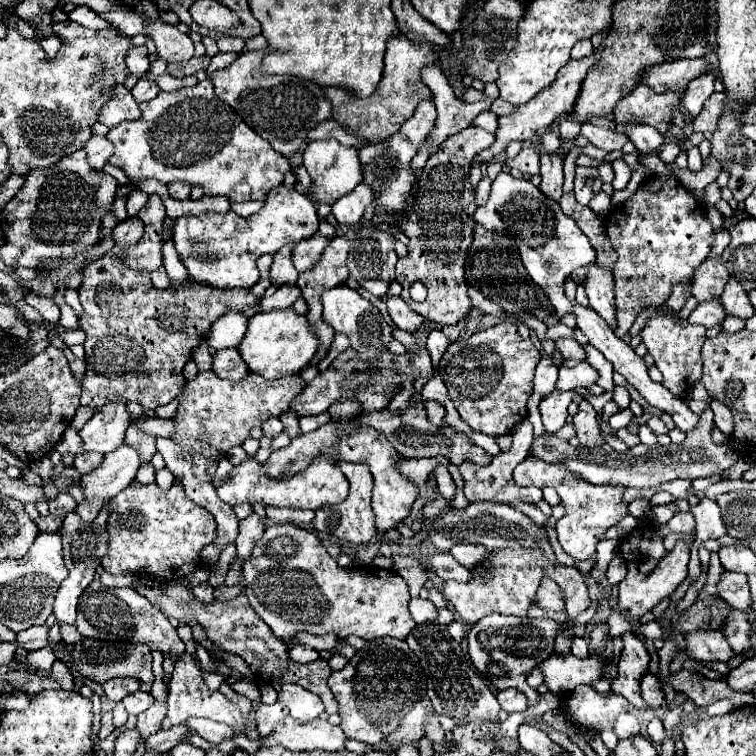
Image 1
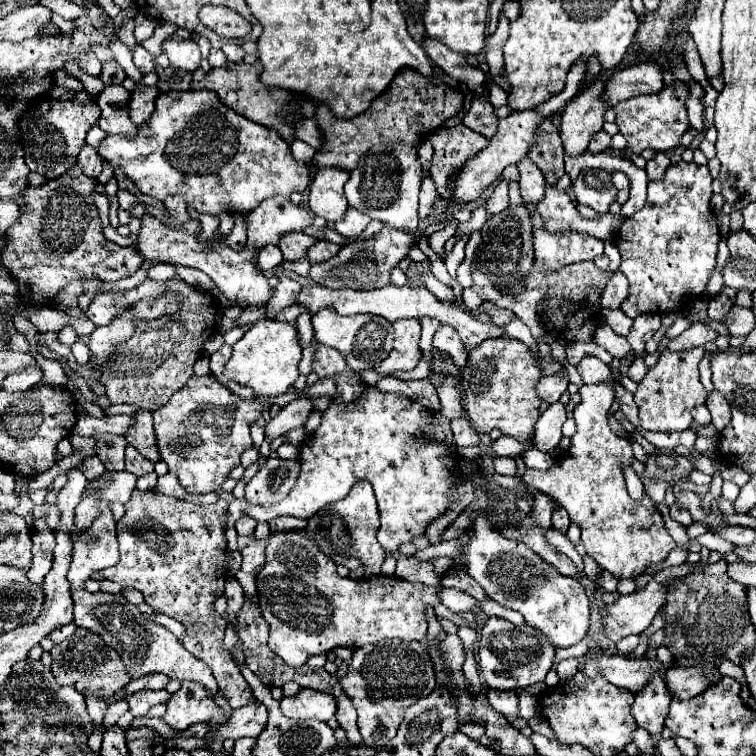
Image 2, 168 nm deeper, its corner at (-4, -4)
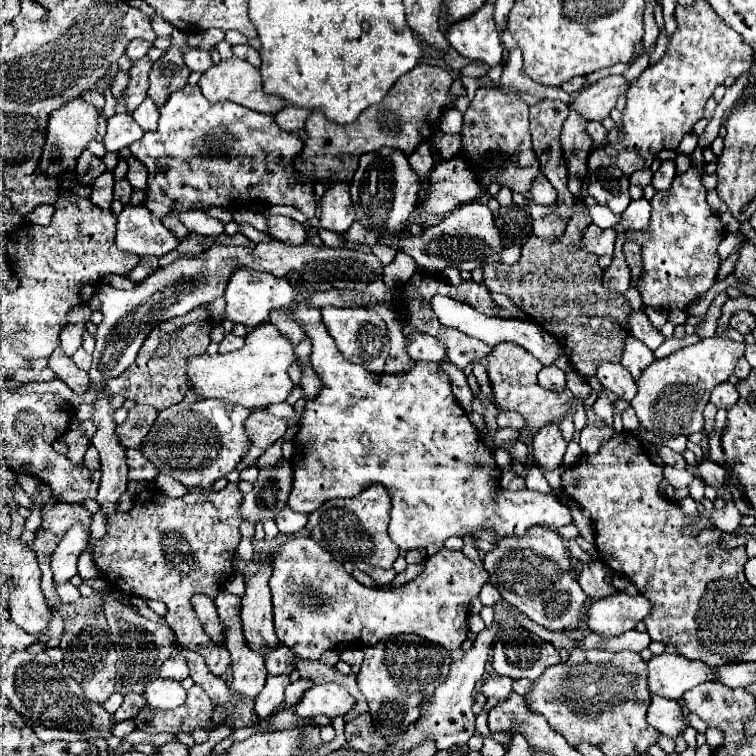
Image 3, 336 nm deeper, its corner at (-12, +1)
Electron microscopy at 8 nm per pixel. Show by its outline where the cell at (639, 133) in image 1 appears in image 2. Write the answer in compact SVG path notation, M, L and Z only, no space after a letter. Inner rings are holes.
M658 152L658 154L656 154L652 160L648 160L648 164L646 164L648 178L650 178L650 180L662 180L668 166L670 166L670 158L666 158L664 152Z

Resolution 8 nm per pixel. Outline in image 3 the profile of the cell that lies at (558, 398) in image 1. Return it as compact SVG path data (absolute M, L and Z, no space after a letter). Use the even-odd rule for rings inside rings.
M548 423L544 429L540 429L532 439L532 459L542 465L544 469L554 469L562 463L566 441L562 437L562 431L558 423Z

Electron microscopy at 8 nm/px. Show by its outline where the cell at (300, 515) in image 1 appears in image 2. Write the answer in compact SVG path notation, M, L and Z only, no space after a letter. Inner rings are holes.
M280 516L280 518L274 518L270 520L270 530L272 532L290 532L290 530L302 530L306 526L306 520L298 520L298 518L286 518L286 516Z

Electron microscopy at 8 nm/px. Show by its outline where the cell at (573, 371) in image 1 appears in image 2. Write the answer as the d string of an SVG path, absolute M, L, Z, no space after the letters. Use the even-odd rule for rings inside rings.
M542 376L536 384L538 396L548 404L558 402L560 396L566 392L566 388L568 388L568 378L566 376Z

